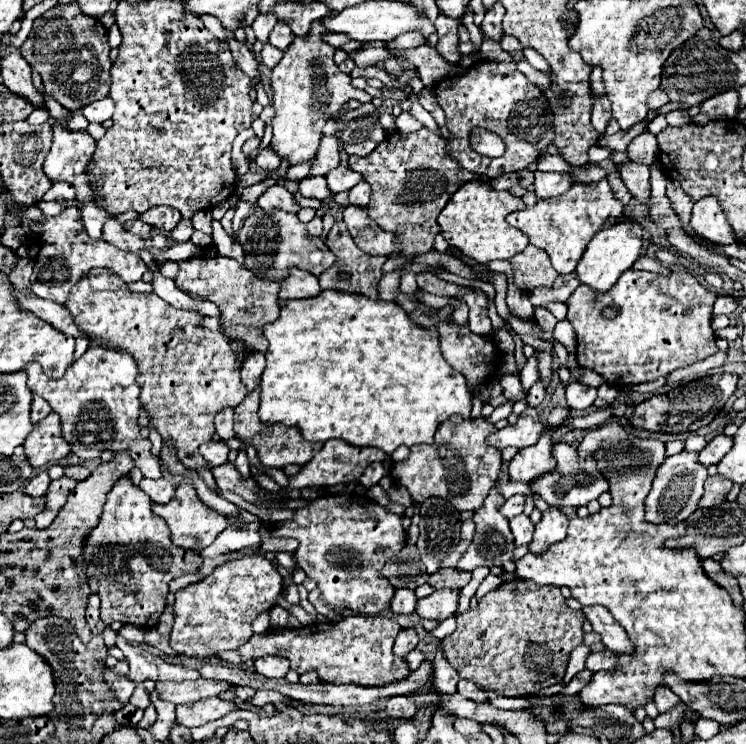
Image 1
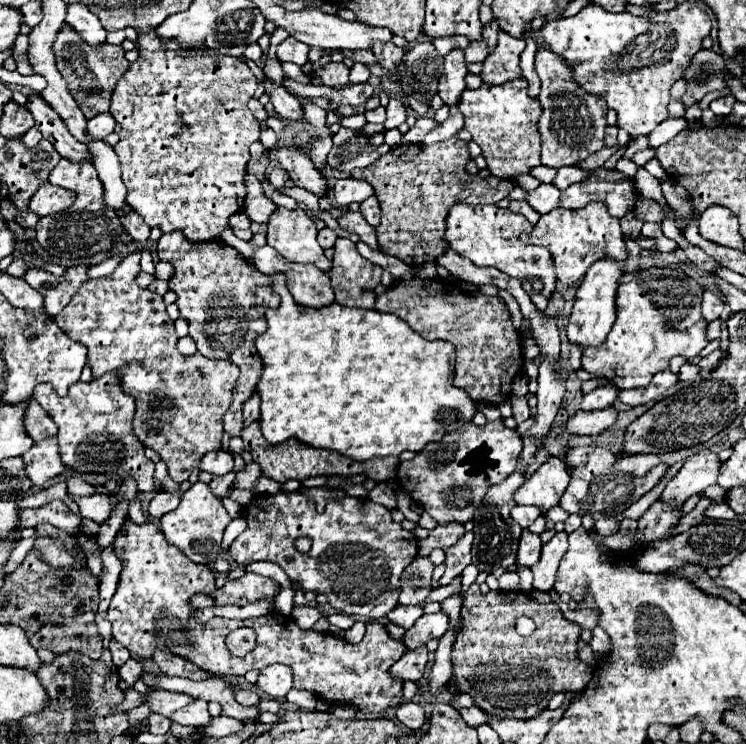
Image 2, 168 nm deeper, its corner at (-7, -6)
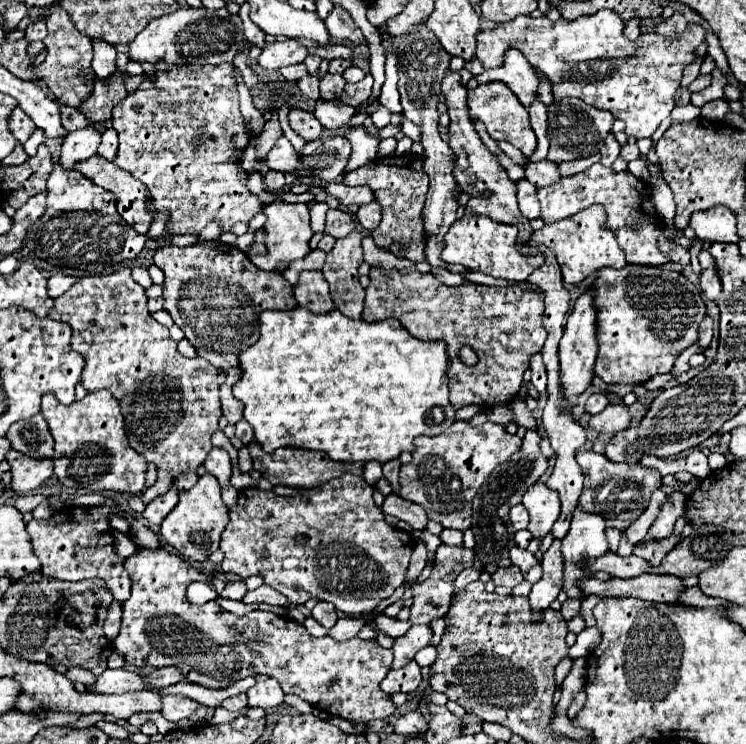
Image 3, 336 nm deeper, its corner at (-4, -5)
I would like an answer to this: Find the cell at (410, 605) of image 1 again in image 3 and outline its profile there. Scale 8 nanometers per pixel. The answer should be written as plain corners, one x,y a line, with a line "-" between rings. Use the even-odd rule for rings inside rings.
378,613
378,615
374,617
374,621
376,621
378,629
380,629
382,633
390,635
390,637
400,637
400,635
404,635
404,633
412,627
410,621
400,621
400,619
388,617
388,615
384,615
384,613

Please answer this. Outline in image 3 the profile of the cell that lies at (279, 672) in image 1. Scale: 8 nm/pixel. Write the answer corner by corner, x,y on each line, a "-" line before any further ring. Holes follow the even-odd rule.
268,677
264,681
256,681
256,685
246,691
246,695
248,695
248,705
250,707
262,707
262,709
278,707
284,699
282,687
272,677

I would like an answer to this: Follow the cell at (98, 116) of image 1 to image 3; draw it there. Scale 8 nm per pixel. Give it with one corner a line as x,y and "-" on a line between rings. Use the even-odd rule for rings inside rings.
94,125
82,127
78,131
68,133
62,143
62,155
60,155
60,165
64,169
72,169
76,161
84,161
92,157
102,141
102,131
96,129

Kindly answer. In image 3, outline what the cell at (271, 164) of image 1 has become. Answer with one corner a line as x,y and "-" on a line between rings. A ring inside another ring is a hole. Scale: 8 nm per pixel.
266,171
264,185
268,191
280,191
284,187
284,173
280,171

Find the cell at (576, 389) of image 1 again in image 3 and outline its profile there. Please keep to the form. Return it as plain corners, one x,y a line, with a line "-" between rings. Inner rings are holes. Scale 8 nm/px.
592,393
592,395
588,397
588,401
586,401
586,411
588,411
590,415
594,415
594,413
600,413
606,405
608,405
608,399
606,399
604,393

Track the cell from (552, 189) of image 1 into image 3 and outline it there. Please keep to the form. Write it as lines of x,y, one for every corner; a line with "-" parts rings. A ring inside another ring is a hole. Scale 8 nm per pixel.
520,179
516,181
516,189
518,189
518,205
520,205
520,211
526,219
536,219
540,217
540,201
536,197
538,189
536,185
530,185
526,179

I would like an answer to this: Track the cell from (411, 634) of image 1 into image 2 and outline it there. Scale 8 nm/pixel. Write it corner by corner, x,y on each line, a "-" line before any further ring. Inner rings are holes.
421,646
421,650
413,650
413,652
405,652
401,656
401,660
397,660
391,666
391,676
399,678
399,680
411,680
411,682
419,682
423,672
425,672
425,664
427,664
427,648

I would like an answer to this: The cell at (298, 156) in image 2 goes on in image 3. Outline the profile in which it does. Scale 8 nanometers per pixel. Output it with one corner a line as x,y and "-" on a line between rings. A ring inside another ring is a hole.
280,137
276,141
276,145
270,149
270,153
266,155
266,161
268,161
270,169
296,175
296,169
298,169
298,163
300,163
300,155
296,153
296,149
292,147
292,143
286,137

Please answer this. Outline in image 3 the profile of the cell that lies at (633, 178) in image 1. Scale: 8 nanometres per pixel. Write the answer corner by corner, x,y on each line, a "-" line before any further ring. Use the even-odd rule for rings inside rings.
538,161
526,165
526,179
536,187
554,185
560,181
560,169
556,163
550,161

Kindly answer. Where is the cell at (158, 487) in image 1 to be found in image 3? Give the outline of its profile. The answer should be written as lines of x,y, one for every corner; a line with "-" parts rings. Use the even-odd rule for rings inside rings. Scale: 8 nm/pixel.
172,487
168,493
156,497
154,501
150,501
150,503
146,505
146,509
144,509
142,515
144,515
152,525
160,525
160,523
164,521
164,517
176,507
176,503
178,503
178,493
176,493
174,487

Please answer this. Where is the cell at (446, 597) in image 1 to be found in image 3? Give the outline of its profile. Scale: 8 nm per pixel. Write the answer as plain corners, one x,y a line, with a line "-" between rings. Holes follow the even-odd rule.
412,625
404,637
398,637
394,641
394,647
392,647
394,663
392,663
392,667
394,669
404,667
408,661
414,659
414,655
422,647
426,647
430,643
430,639
432,639
430,625

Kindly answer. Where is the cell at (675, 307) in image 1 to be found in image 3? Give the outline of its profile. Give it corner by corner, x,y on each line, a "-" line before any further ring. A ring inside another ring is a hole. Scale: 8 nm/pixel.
626,265
624,269
600,269
596,285
596,309
598,309
598,359
596,375
606,383
636,385
652,379
654,375
672,371
674,359
692,343
698,341
698,325
706,315
700,289
684,275
660,267

